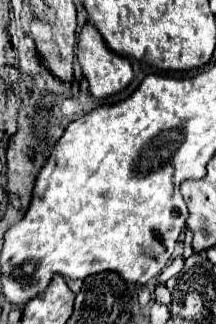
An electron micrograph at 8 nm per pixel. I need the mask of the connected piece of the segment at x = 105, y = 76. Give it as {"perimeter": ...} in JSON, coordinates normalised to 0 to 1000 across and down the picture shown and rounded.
{"perimeter":[[[398,71],[370,102],[352,176],[417,256],[417,287],[444,306],[481,306],[583,275],[620,238],[602,188],[519,164],[426,71]]]}

